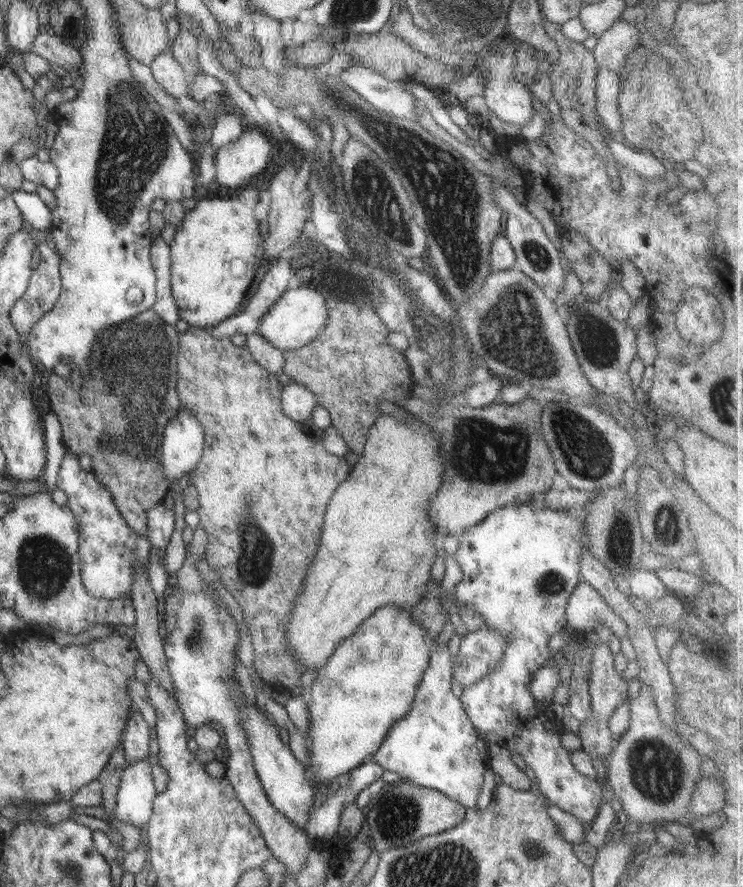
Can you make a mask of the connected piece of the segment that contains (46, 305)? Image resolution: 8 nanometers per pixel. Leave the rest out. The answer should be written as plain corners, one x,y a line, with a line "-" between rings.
52,238
38,242
38,256
40,256
40,262
38,262
38,266
33,269
26,292
16,301
16,304
14,304
10,310
10,320
14,324
18,334
20,334
22,349
25,354
29,356
30,348
28,348
28,344
26,344
26,339
28,339
30,327
32,327
32,324
36,323
36,321
40,320
42,315
46,314
46,312
50,312
50,310
54,308
56,301
60,298
60,294
62,294
59,271
61,256

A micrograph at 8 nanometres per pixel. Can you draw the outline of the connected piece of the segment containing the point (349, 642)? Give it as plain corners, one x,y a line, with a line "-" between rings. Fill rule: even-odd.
384,606
363,620
352,636
338,643
333,655
318,669
318,675
307,691
310,714
310,740
307,741
310,765
307,770
312,782
334,781
369,760
380,748
390,727
411,710
416,687
430,663
432,642
426,630
412,620
411,611

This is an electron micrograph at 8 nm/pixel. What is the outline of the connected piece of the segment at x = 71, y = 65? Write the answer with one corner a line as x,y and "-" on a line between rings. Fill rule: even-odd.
38,33
32,43
32,53
67,70
78,69
78,66
82,66
80,49
66,44
58,35
50,36
50,34

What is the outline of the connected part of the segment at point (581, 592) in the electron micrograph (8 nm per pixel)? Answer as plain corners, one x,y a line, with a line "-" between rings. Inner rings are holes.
578,583
566,605
567,629
584,631
590,635
602,627
609,627
620,640
627,638
628,625
588,583

